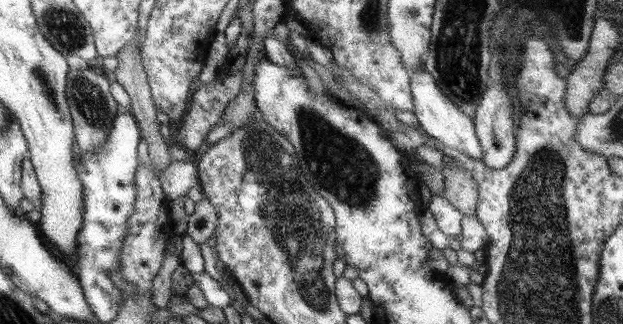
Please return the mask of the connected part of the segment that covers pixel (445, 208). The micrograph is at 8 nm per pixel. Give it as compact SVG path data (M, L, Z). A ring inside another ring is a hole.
M431 194L431 201L426 207L435 217L439 229L449 238L449 248L456 252L462 248L460 233L462 231L462 220L464 216L453 207L453 204L441 194Z

